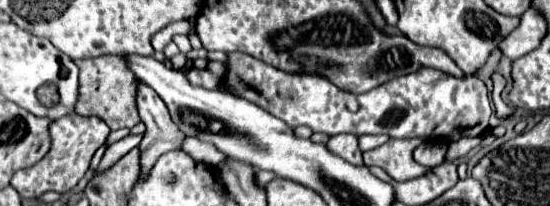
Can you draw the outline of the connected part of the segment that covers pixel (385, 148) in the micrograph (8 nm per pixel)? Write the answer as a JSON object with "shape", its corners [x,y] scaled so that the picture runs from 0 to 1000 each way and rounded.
{"shape":[[[758,665],[753,675],[709,675],[705,694],[691,704],[687,723],[665,733],[662,743],[662,801],[676,811],[687,801],[709,840],[713,869],[720,879],[742,879],[760,850],[771,850],[778,811],[767,811],[764,791],[753,782],[749,733],[778,684],[775,670]]]}

